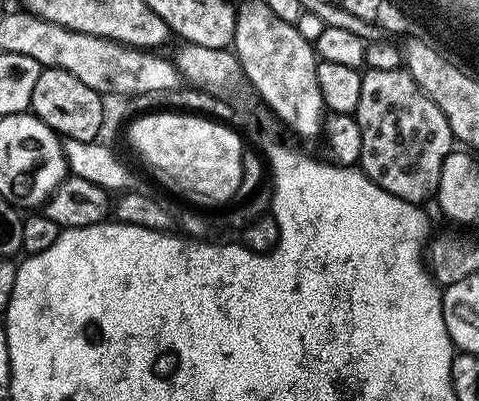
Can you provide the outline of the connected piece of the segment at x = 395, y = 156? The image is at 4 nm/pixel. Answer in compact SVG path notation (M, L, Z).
M367 69L362 72L361 101L355 120L361 129L358 166L381 189L416 205L436 194L442 162L453 149L453 136L445 113L413 81L406 69Z

